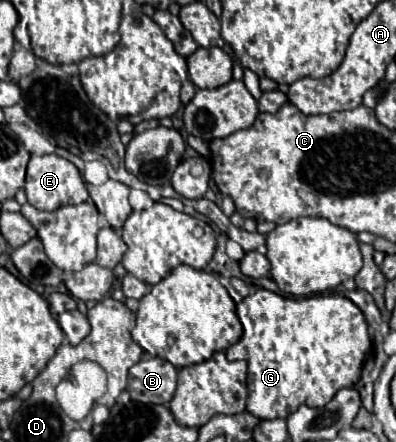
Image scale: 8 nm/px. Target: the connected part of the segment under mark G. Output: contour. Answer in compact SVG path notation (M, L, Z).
M259 288L237 304L237 316L243 324L243 336L237 344L227 348L229 360L247 360L247 412L259 420L287 418L297 412L301 404L325 406L337 390L351 388L363 370L363 362L371 352L371 336L367 320L357 304L341 294L317 294L317 296L290 298Z

